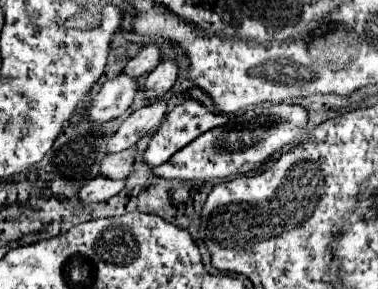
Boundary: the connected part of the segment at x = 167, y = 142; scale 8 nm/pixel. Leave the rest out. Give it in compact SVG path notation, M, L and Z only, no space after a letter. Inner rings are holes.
M187 98L183 104L175 106L167 118L163 120L163 124L159 126L159 130L155 132L155 136L151 138L149 142L149 148L145 150L145 162L149 166L159 166L163 162L167 162L177 150L181 150L183 146L187 146L189 142L193 142L197 136L201 136L203 132L211 130L211 128L217 128L217 126L225 126L229 122L227 114L217 114L217 112L211 112L207 106L203 106L199 100L195 98Z

